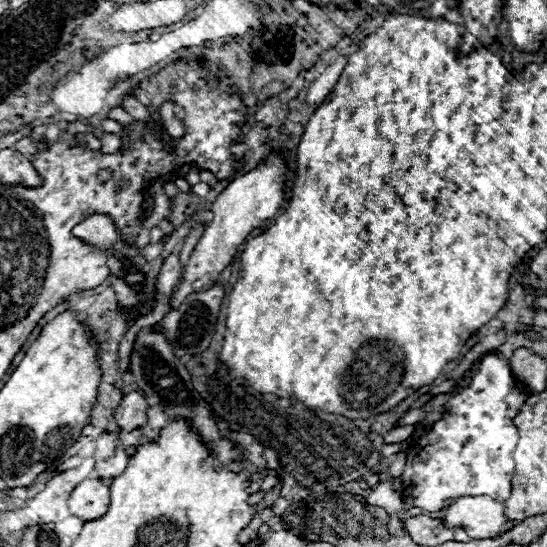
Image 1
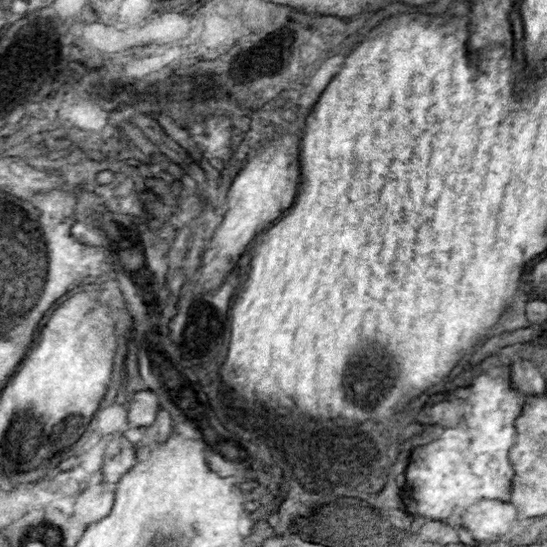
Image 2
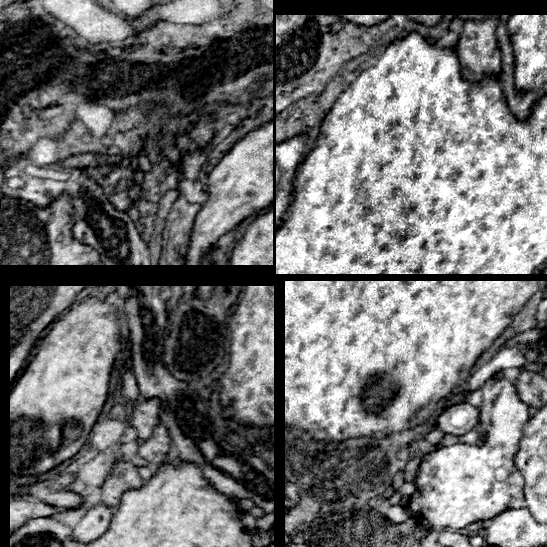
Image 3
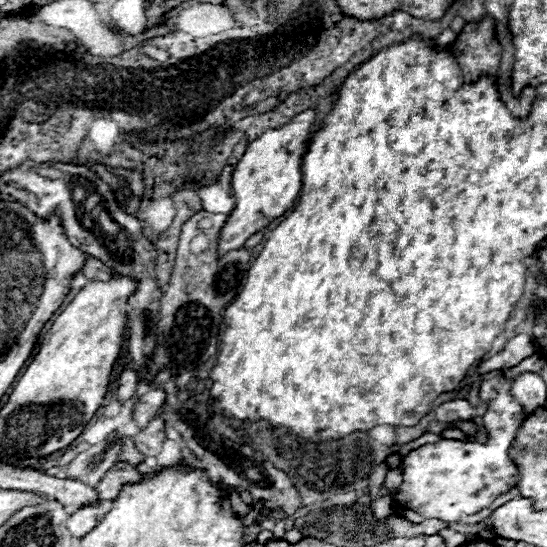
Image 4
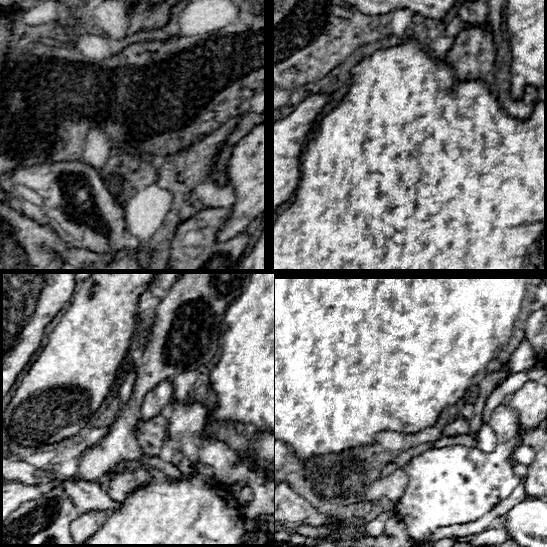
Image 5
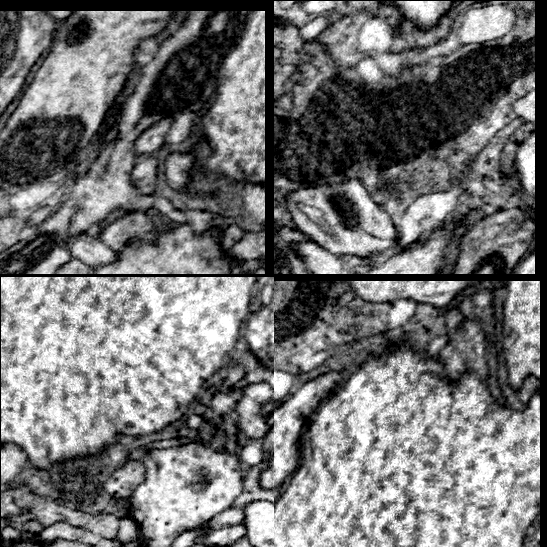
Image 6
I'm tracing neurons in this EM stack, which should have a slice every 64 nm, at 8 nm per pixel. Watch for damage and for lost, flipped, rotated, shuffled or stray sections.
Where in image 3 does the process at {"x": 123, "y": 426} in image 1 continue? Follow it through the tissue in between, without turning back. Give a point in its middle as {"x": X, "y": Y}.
{"x": 145, "y": 418}

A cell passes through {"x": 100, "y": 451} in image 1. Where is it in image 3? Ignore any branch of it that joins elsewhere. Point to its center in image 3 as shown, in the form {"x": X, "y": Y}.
{"x": 125, "y": 476}

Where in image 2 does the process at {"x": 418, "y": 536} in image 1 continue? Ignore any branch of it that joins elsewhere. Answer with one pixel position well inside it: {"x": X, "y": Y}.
{"x": 433, "y": 532}

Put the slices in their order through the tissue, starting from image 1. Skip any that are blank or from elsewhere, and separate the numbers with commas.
1, 2, 3, 4, 5, 6

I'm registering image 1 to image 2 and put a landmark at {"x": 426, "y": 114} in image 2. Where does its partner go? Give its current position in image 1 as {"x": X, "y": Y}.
{"x": 423, "y": 114}

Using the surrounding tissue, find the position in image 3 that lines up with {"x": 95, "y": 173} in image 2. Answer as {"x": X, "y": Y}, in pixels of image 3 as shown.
{"x": 97, "y": 169}

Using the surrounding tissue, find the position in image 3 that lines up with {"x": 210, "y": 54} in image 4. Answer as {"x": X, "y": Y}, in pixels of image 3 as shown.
{"x": 216, "y": 45}

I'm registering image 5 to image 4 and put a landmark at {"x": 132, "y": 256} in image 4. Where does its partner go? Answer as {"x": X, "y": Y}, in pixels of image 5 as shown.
{"x": 122, "y": 251}

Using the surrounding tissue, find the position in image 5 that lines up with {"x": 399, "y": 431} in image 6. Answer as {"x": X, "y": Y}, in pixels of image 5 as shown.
{"x": 405, "y": 146}

